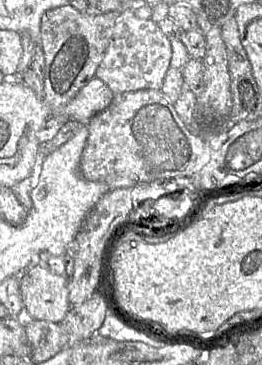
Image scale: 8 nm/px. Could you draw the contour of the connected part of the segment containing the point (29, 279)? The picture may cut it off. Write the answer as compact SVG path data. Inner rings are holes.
M32 263L20 275L20 296L27 320L60 323L71 308L68 279Z

